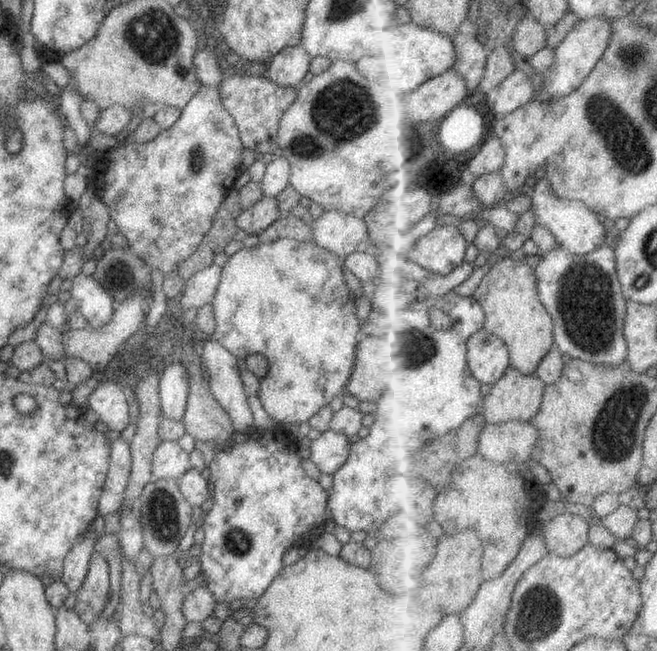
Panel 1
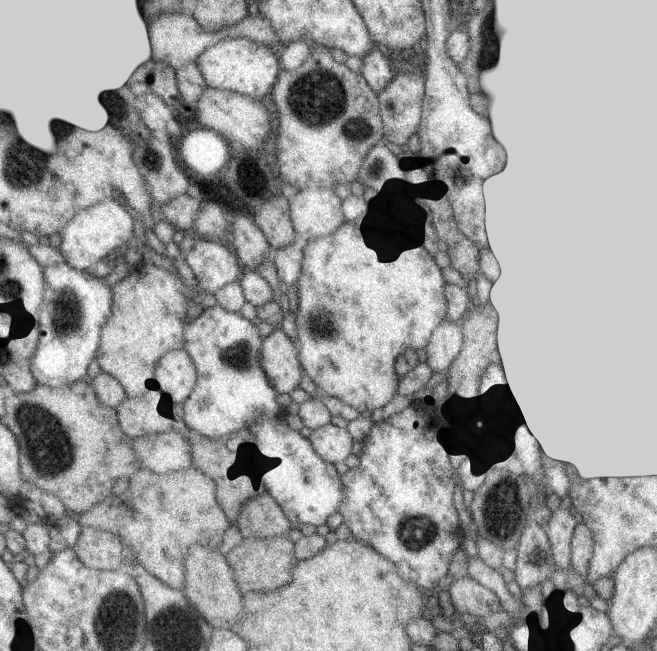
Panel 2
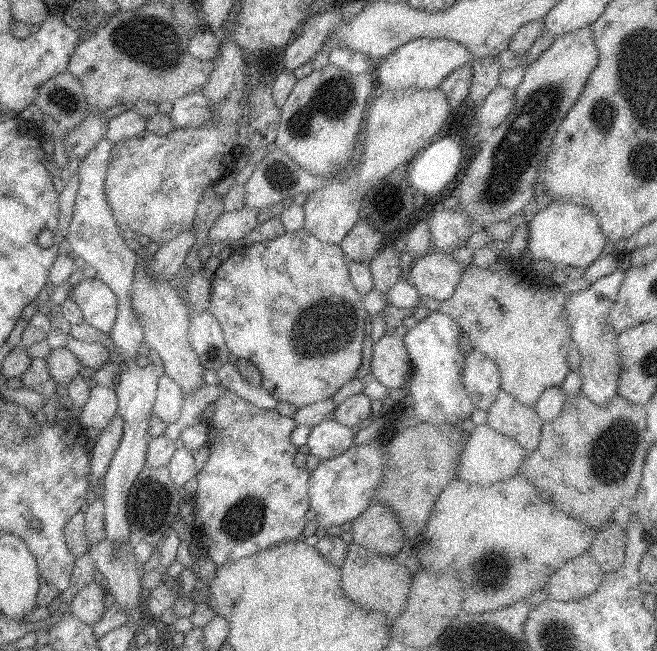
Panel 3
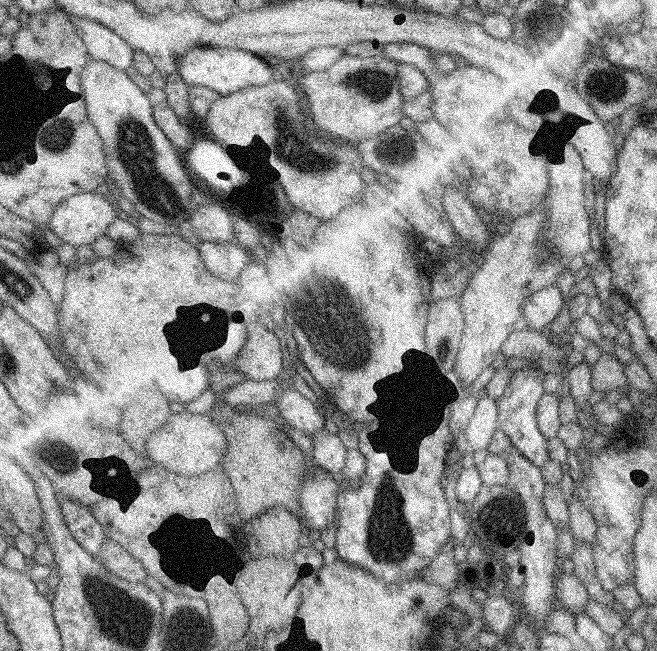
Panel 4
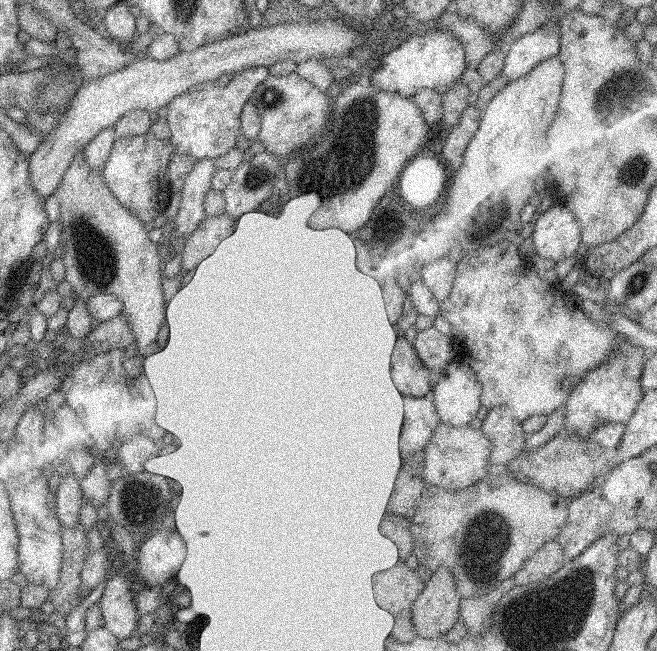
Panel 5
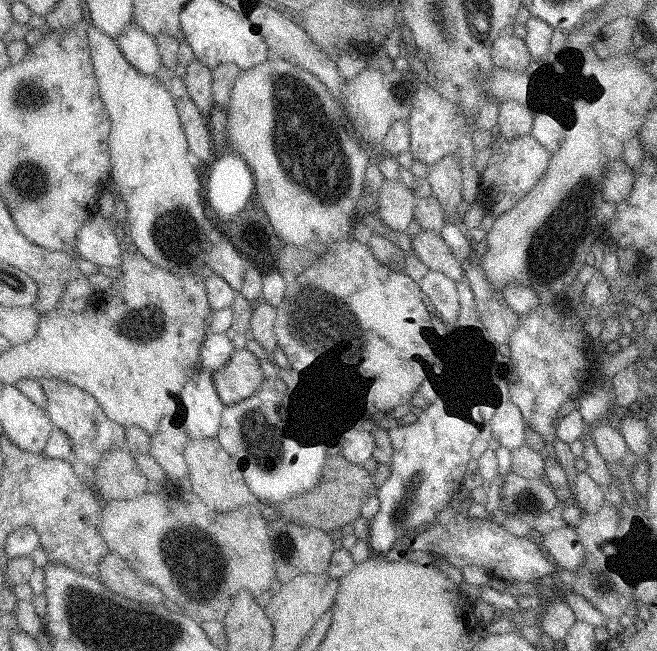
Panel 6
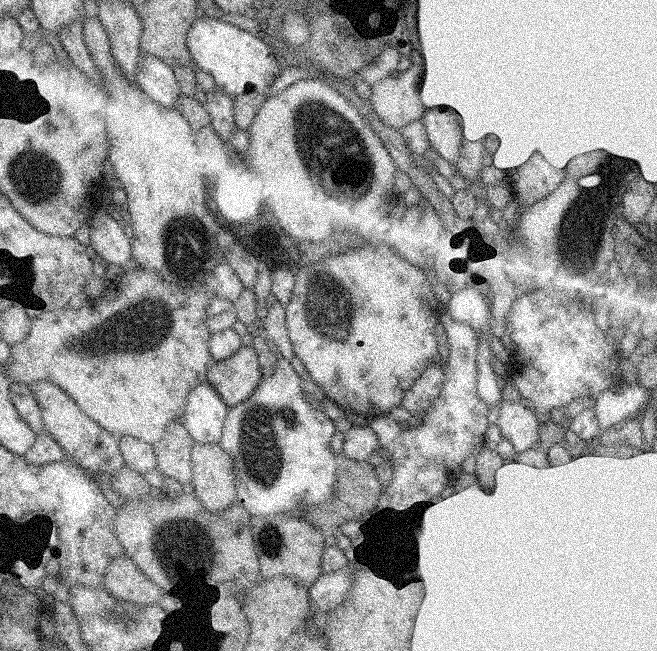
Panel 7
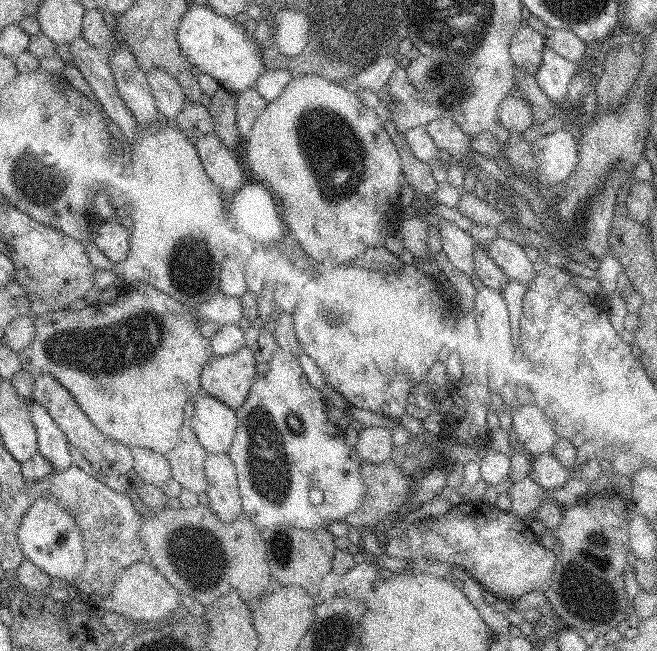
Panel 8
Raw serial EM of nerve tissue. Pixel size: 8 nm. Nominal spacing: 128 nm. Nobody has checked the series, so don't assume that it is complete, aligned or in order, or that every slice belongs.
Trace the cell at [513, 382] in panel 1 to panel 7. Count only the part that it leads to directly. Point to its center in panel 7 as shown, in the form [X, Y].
[172, 453]

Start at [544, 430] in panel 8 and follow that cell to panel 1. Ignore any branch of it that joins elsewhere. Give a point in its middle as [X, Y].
[174, 382]

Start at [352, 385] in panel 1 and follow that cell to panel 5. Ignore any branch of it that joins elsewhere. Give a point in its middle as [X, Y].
[402, 371]

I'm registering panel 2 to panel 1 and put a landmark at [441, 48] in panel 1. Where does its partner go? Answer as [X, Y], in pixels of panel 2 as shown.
[214, 58]

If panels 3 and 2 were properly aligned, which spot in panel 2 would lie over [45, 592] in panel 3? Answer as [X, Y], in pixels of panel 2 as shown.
[615, 591]

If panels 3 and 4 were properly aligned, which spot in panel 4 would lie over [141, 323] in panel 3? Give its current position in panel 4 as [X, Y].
[504, 323]

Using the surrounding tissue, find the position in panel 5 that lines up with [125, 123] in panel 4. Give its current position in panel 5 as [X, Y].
[518, 131]

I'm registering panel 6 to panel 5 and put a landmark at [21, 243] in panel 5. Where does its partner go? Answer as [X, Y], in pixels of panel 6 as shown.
[623, 237]

